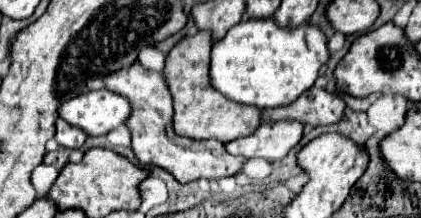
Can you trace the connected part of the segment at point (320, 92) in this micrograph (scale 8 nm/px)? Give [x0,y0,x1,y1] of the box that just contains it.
[263,87,345,125]

